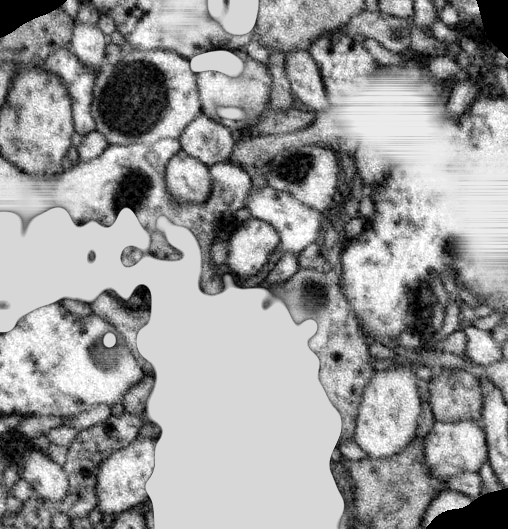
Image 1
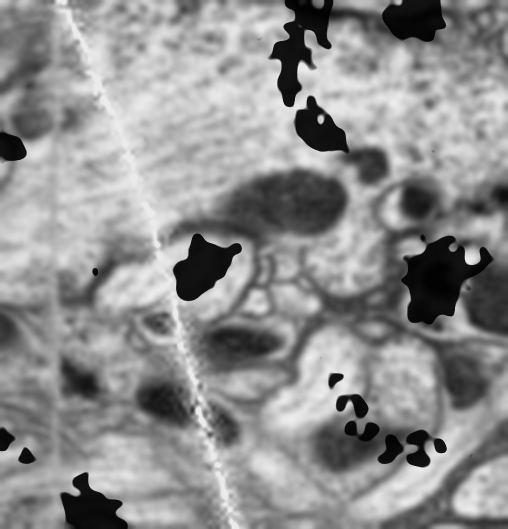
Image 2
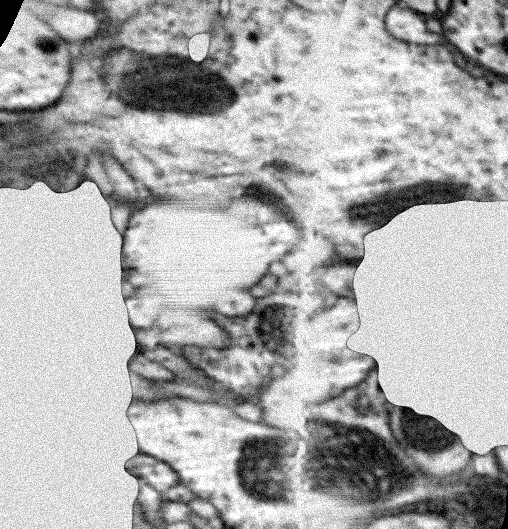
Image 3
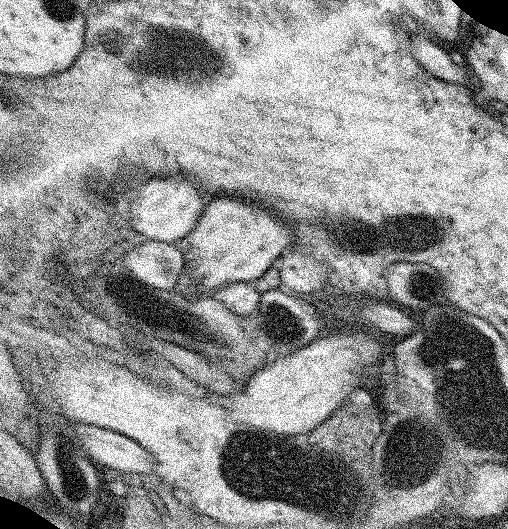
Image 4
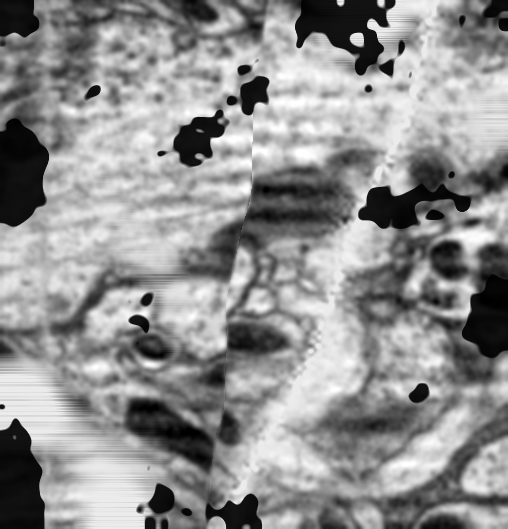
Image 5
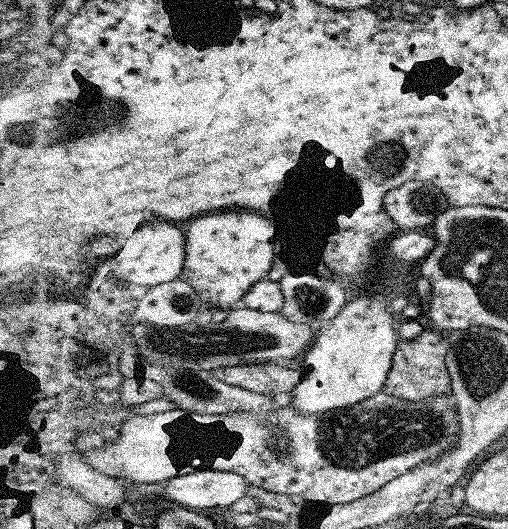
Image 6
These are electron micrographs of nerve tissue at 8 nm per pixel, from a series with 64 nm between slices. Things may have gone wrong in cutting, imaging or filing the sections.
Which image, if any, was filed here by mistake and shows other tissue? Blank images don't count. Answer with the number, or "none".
1

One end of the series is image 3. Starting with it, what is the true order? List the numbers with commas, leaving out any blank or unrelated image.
3, 4, 6, 2, 5

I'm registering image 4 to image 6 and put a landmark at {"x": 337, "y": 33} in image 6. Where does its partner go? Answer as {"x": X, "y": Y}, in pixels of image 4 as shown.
{"x": 428, "y": 98}

